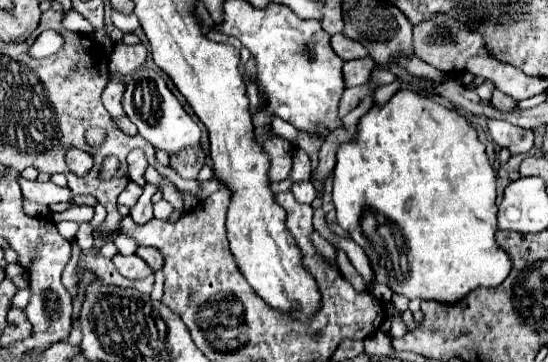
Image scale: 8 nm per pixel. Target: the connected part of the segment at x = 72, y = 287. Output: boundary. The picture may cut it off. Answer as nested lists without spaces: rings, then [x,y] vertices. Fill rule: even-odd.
[[[73,243],[71,259],[62,273],[62,283],[73,297],[78,296],[81,284],[81,277],[76,273],[79,257],[80,247]]]

